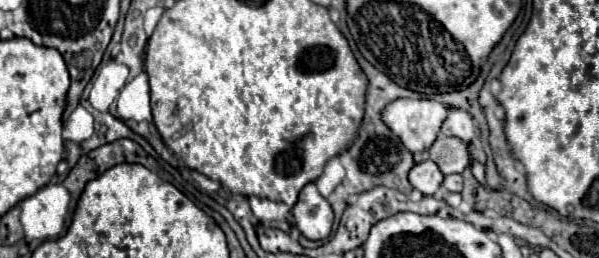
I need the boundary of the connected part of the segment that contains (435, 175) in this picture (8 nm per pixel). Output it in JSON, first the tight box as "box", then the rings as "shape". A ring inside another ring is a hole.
{"box":[409,160,443,196],"shape":[[[425,160],[425,162],[419,162],[411,168],[409,172],[409,182],[413,188],[417,188],[419,192],[431,196],[435,194],[439,188],[441,188],[441,182],[443,182],[443,174],[439,170],[439,166],[433,162],[433,160]]]}

